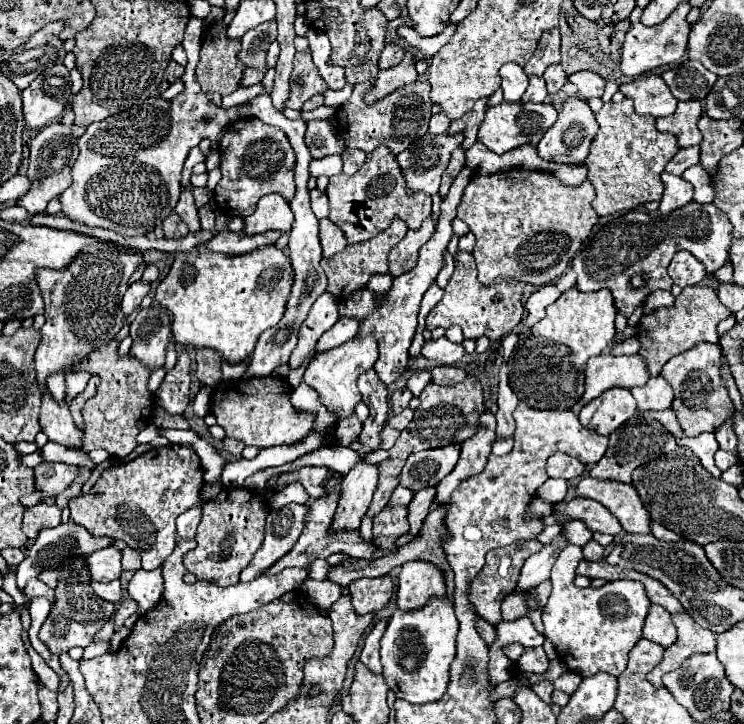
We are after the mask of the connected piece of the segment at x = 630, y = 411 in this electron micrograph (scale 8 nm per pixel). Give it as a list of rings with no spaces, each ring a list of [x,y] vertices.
[[[613,387],[601,397],[583,405],[579,421],[599,435],[611,435],[633,415],[637,415],[637,407],[631,391],[623,387]]]

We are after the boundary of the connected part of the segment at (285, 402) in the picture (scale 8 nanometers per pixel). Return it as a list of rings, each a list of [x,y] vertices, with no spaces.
[[[253,377],[237,381],[221,381],[211,395],[211,413],[227,433],[227,437],[239,439],[245,445],[273,447],[281,443],[293,443],[297,437],[305,437],[315,425],[315,413],[293,409],[289,397],[293,387],[287,379]]]

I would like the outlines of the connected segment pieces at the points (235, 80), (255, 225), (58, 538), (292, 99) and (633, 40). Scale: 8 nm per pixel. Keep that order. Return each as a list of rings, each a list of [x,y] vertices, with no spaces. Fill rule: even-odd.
[[[221,21],[209,23],[201,47],[201,61],[197,65],[197,81],[201,83],[205,93],[221,93],[229,95],[237,91],[239,81],[243,77],[241,61],[237,59],[237,51],[241,49],[239,39],[229,39],[225,35],[227,25]]]
[[[265,195],[255,213],[245,219],[245,233],[255,235],[255,233],[265,233],[265,231],[291,231],[293,225],[293,211],[289,207],[289,201],[283,199],[281,195]]]
[[[61,523],[55,528],[43,529],[31,547],[31,553],[17,566],[16,581],[18,587],[25,587],[27,579],[33,579],[40,573],[48,569],[55,569],[57,565],[61,565],[69,555],[89,555],[101,547],[110,546],[113,539],[109,537],[91,537],[89,531],[85,531],[85,527],[79,527],[75,523]]]
[[[305,49],[301,53],[295,53],[293,59],[293,71],[291,71],[291,81],[289,81],[289,99],[285,101],[285,107],[289,109],[303,109],[303,103],[311,99],[317,93],[325,93],[329,87],[321,79],[317,65],[311,59],[311,51]]]
[[[689,1],[681,3],[673,15],[669,15],[663,23],[655,25],[655,27],[645,27],[641,23],[633,25],[629,31],[627,31],[627,37],[625,37],[625,43],[623,43],[623,49],[621,49],[621,71],[623,75],[627,77],[639,77],[655,67],[661,67],[661,65],[669,65],[669,63],[675,63],[679,61],[683,55],[685,55],[685,49],[687,49],[687,35],[689,35],[689,23],[687,23],[687,13],[691,11],[691,5]]]

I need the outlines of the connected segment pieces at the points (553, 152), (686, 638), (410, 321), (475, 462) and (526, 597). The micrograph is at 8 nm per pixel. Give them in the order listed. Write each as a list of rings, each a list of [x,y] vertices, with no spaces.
[[[569,97],[563,101],[563,107],[557,115],[557,123],[553,123],[553,127],[539,141],[539,145],[537,145],[539,157],[543,157],[547,161],[555,161],[555,163],[573,163],[573,165],[583,163],[597,129],[599,129],[599,125],[595,121],[595,115],[589,109],[587,101],[579,99],[579,97]]]
[[[675,613],[675,615],[671,615],[671,619],[677,627],[677,641],[671,647],[665,649],[663,661],[651,673],[647,673],[647,679],[655,687],[663,687],[661,677],[669,671],[675,671],[677,667],[681,667],[681,663],[689,655],[693,655],[693,653],[713,653],[715,643],[717,643],[715,633],[697,625],[687,613]]]
[[[463,167],[463,171],[457,175],[449,195],[441,203],[441,217],[439,217],[435,235],[425,243],[425,247],[421,247],[419,261],[417,261],[415,269],[411,269],[409,273],[403,273],[403,275],[393,279],[393,287],[385,295],[385,301],[381,305],[373,303],[375,295],[369,289],[359,289],[347,301],[339,303],[339,313],[341,315],[349,315],[349,317],[361,319],[361,329],[359,329],[357,337],[367,337],[367,335],[375,335],[377,337],[377,341],[379,341],[379,359],[375,363],[375,373],[379,375],[379,379],[385,385],[391,385],[393,381],[397,381],[405,373],[405,369],[407,369],[407,363],[409,363],[409,345],[411,345],[411,339],[413,339],[415,327],[417,327],[419,303],[421,303],[425,291],[431,287],[431,283],[435,281],[437,273],[443,267],[443,253],[445,253],[447,243],[449,243],[449,239],[453,235],[451,221],[455,219],[457,205],[461,203],[463,191],[465,191],[471,175],[473,173],[471,173],[469,167]]]
[[[485,411],[485,413],[481,413],[479,427],[477,427],[475,435],[463,443],[459,463],[449,473],[449,477],[441,479],[441,483],[437,485],[437,497],[435,497],[437,503],[447,503],[453,489],[461,481],[465,481],[471,475],[481,473],[481,469],[487,463],[487,457],[491,453],[491,445],[495,443],[495,439],[497,439],[495,437],[495,415],[491,411]]]
[[[551,579],[545,583],[539,583],[539,587],[533,587],[533,591],[525,593],[511,593],[505,597],[501,611],[503,619],[519,619],[519,617],[529,617],[539,633],[543,633],[543,623],[541,623],[541,613],[545,609],[545,603],[551,595]]]

